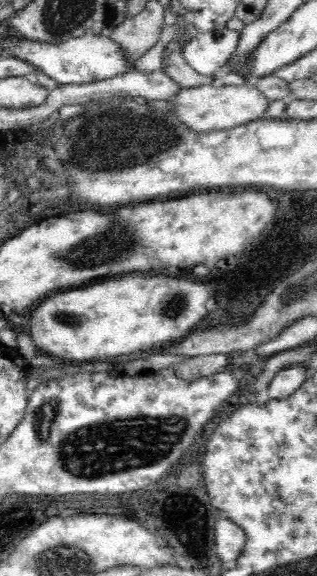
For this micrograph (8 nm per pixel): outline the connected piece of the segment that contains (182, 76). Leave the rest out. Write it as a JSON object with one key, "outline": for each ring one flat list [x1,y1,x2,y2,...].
{"outline":[[181,50,162,54,162,68,181,88,193,88,216,83,213,76,205,76,195,71,183,57]]}

